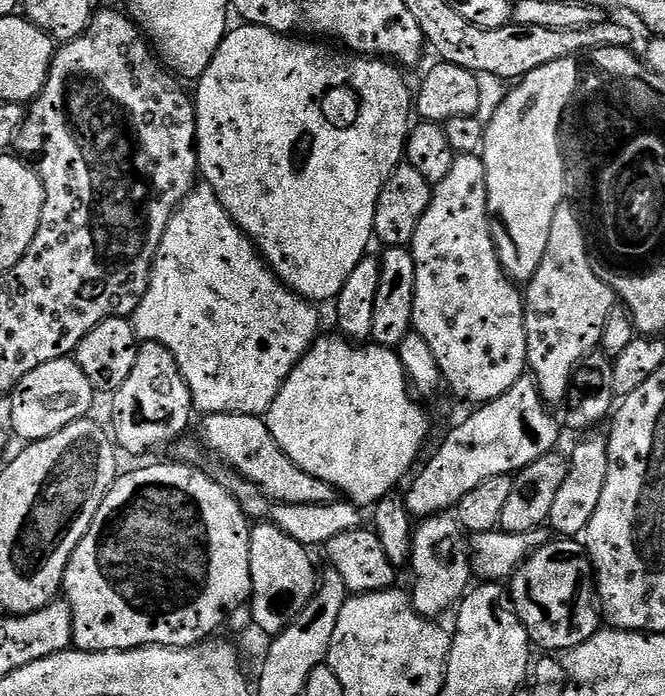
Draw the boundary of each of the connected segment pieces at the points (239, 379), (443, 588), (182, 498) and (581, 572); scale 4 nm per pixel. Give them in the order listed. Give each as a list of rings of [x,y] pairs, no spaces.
[[[200,182],[193,188],[191,194],[181,202],[180,208],[170,218],[170,226],[166,226],[166,234],[162,234],[160,249],[155,262],[152,263],[152,277],[148,283],[148,289],[140,305],[132,311],[130,319],[136,331],[137,341],[153,340],[166,346],[166,350],[170,350],[170,354],[174,354],[174,362],[178,362],[178,370],[182,370],[182,378],[186,378],[192,406],[197,413],[210,416],[214,414],[250,414],[251,416],[263,417],[274,402],[274,398],[278,398],[278,390],[282,390],[290,370],[294,370],[294,366],[298,366],[301,358],[312,349],[312,343],[316,337],[321,335],[320,312],[316,308],[319,307],[313,301],[304,300],[298,293],[291,292],[274,275],[271,268],[268,267],[267,260],[261,256],[259,248],[233,222],[230,214],[226,214],[222,202],[218,202],[216,191],[209,184]]]
[[[448,514],[429,516],[419,524],[412,538],[410,569],[414,572],[416,588],[411,589],[410,599],[420,616],[432,620],[450,606],[455,607],[467,593],[472,582],[471,557],[465,533],[455,517]]]
[[[188,462],[176,464],[152,464],[149,468],[136,468],[133,472],[117,475],[112,488],[106,494],[102,506],[98,506],[98,514],[94,514],[94,522],[90,522],[90,530],[78,542],[64,575],[63,599],[72,607],[74,626],[72,627],[72,648],[78,652],[125,652],[135,648],[193,648],[195,644],[203,644],[224,624],[224,619],[231,612],[247,605],[252,599],[252,579],[250,578],[250,534],[253,525],[242,506],[223,483],[211,480],[202,469]]]
[[[556,538],[532,553],[510,581],[512,607],[526,626],[528,639],[548,654],[563,654],[601,631],[602,617],[596,599],[592,563],[581,541]]]

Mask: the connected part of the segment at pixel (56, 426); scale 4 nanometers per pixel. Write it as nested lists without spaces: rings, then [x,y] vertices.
[[[75,359],[51,360],[38,370],[30,370],[22,382],[10,393],[12,400],[12,428],[11,431],[21,436],[21,441],[31,442],[50,438],[50,434],[58,434],[70,422],[83,420],[92,408],[94,389],[90,378],[82,374],[82,366],[78,366]]]

